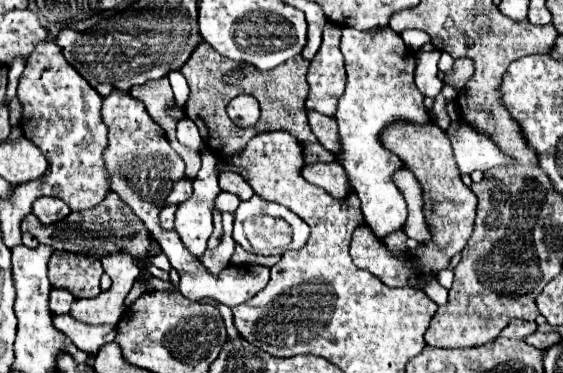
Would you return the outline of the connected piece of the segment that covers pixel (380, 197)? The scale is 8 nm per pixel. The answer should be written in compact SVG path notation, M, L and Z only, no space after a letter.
M346 26L342 28L340 52L344 54L348 82L334 114L340 136L340 152L336 152L334 158L344 166L350 186L362 200L366 224L374 236L384 238L404 226L406 202L392 182L392 174L398 168L404 168L404 164L380 144L380 132L396 120L426 124L430 122L430 114L422 104L424 96L414 84L416 58L394 30L384 28L378 32L360 32Z

